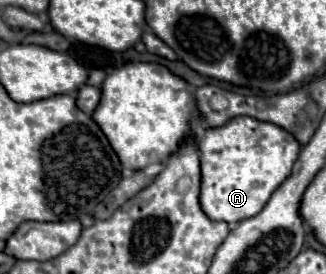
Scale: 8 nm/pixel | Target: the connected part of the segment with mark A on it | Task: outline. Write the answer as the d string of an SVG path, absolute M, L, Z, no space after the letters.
M236 117L228 125L208 129L200 141L202 189L200 205L212 221L238 223L258 215L270 195L290 177L300 143L292 133L252 117Z

